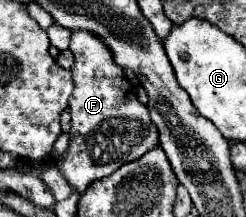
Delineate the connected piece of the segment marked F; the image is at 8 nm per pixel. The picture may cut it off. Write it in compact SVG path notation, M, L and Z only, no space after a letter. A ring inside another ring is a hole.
M72 32L70 50L74 64L70 68L74 80L74 92L70 94L68 106L72 116L70 144L68 150L54 160L64 178L76 192L84 192L88 184L98 178L110 176L126 162L142 158L148 150L160 144L158 128L150 120L146 104L136 96L134 84L126 78L124 70L112 64L112 54L88 32Z

